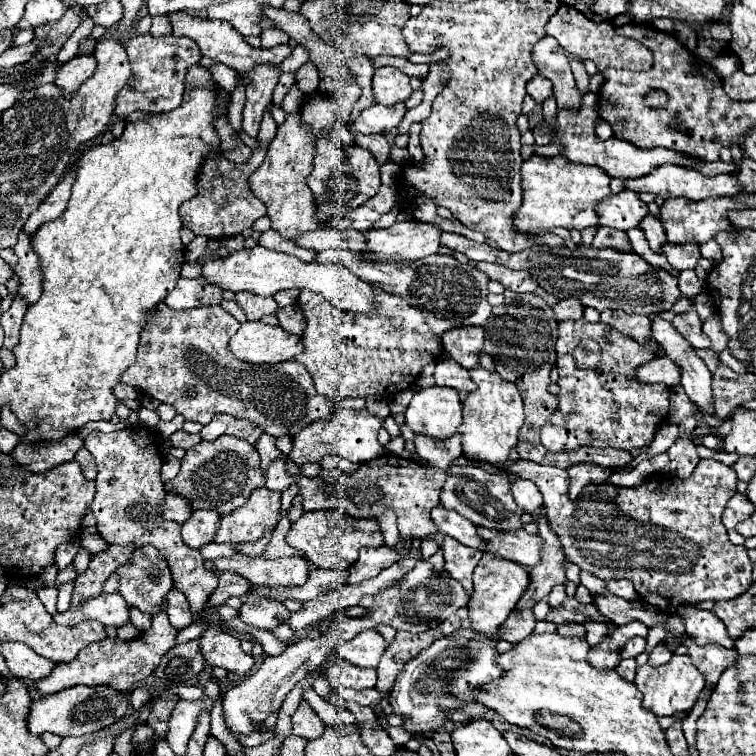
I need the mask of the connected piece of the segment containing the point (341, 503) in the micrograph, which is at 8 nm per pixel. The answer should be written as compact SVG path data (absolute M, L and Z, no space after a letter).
M381 455L373 461L361 463L357 471L345 473L341 469L323 469L315 479L309 477L293 477L285 471L285 461L275 459L267 467L267 483L265 487L271 491L285 491L289 485L297 483L299 493L303 495L305 511L317 509L341 509L351 517L381 517L385 509L393 509L397 513L399 535L403 539L425 539L437 533L435 523L429 517L429 511L439 505L439 493L445 483L445 473L437 469L423 467L415 461Z

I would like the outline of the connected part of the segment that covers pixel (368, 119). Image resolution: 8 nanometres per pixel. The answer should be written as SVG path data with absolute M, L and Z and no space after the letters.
M373 103L371 107L367 107L357 121L351 125L351 133L363 133L363 135L371 135L371 133L381 133L381 131L389 131L393 127L399 125L399 121L403 119L403 115L407 113L405 103L395 103L389 107L377 105Z

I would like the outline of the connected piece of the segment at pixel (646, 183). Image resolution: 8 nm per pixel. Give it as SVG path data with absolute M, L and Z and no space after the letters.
M663 165L655 169L651 175L641 177L641 179L627 179L625 181L627 189L637 191L637 193L653 193L655 197L661 199L671 199L671 197L687 197L691 201L701 201L707 197L723 197L723 195L737 195L743 191L743 185L739 185L735 175L713 175L707 177L695 169L687 167L677 167L677 165Z

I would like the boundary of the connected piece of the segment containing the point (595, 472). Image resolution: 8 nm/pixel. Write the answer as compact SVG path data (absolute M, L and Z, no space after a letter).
M575 463L567 469L569 473L569 497L579 497L581 489L585 485L601 485L609 481L611 471L605 467L599 467L595 463Z

